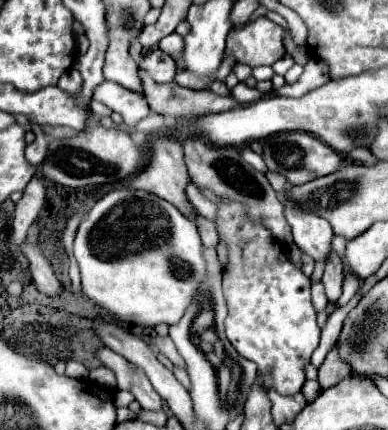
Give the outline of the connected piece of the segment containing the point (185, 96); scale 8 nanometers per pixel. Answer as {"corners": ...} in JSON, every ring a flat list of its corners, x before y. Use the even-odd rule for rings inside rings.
{"corners":[[138,67,138,75,142,79,144,97,148,99,150,111,164,117,172,117,172,119,196,117,206,113,228,111,240,105,232,95,218,95,210,89,194,91,178,85,176,81,156,83,148,79,148,73,142,67]]}

